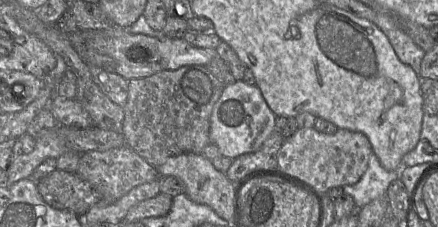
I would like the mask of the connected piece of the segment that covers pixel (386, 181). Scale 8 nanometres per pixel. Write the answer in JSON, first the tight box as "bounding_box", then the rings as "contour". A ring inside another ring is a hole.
{"bounding_box":[343,152,399,209],"contour":[[[373,152],[365,173],[355,184],[343,186],[343,193],[350,195],[356,208],[360,209],[377,198],[385,197],[390,183],[398,178],[399,171],[388,171],[383,168]]]}

